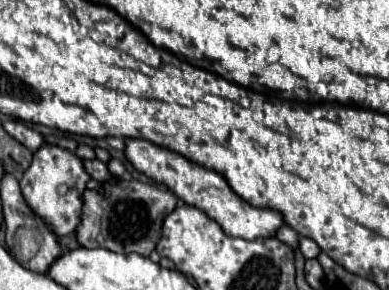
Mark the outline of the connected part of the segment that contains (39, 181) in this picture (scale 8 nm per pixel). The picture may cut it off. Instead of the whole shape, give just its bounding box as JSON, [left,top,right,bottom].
[21,143,89,235]

